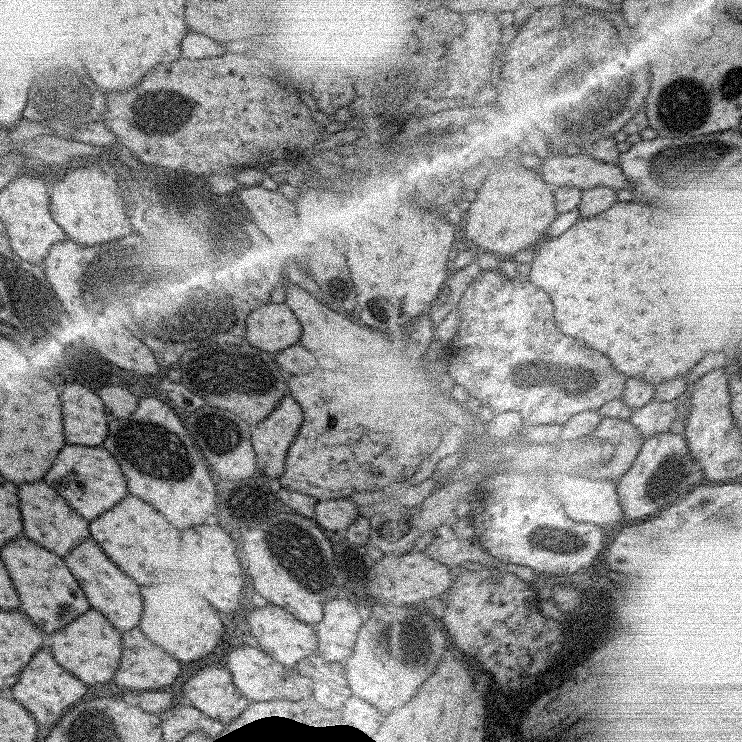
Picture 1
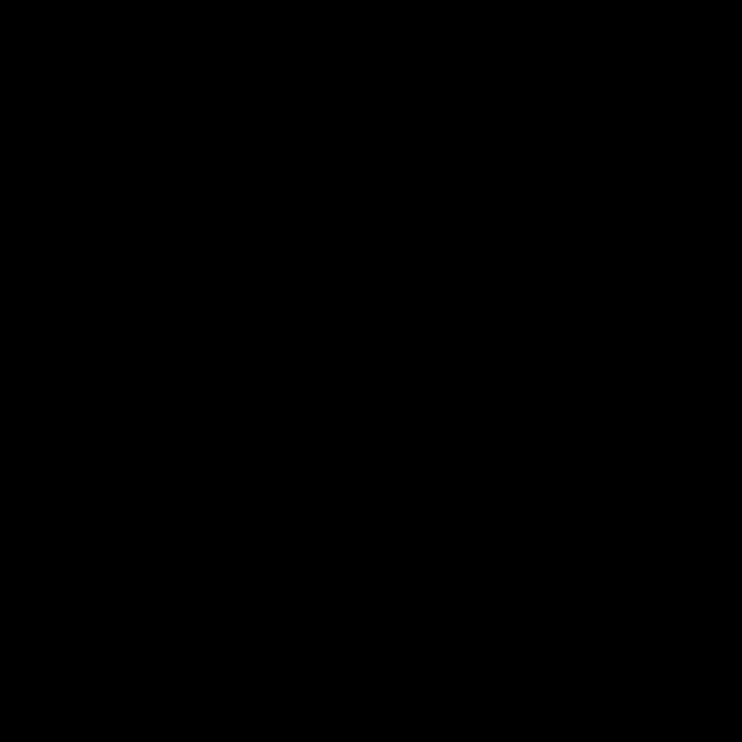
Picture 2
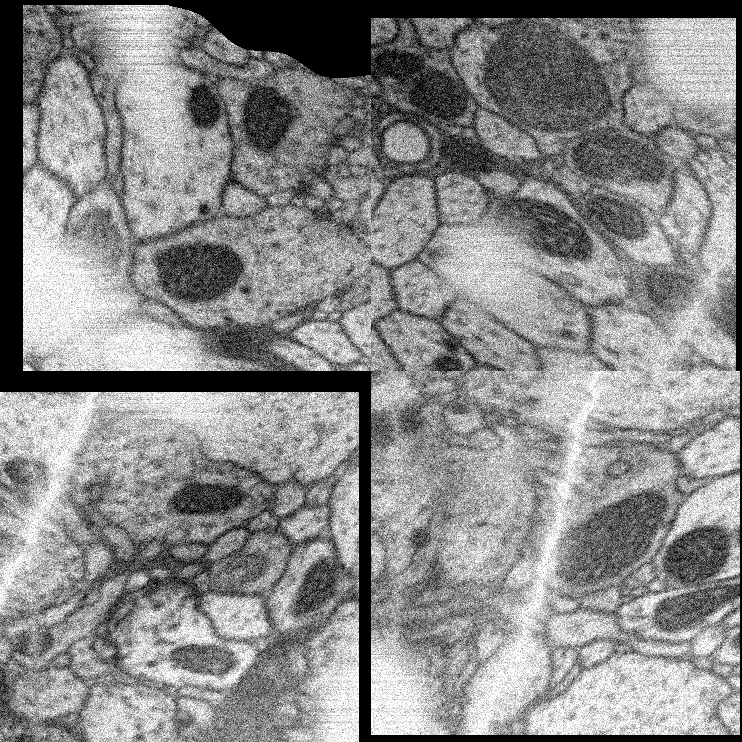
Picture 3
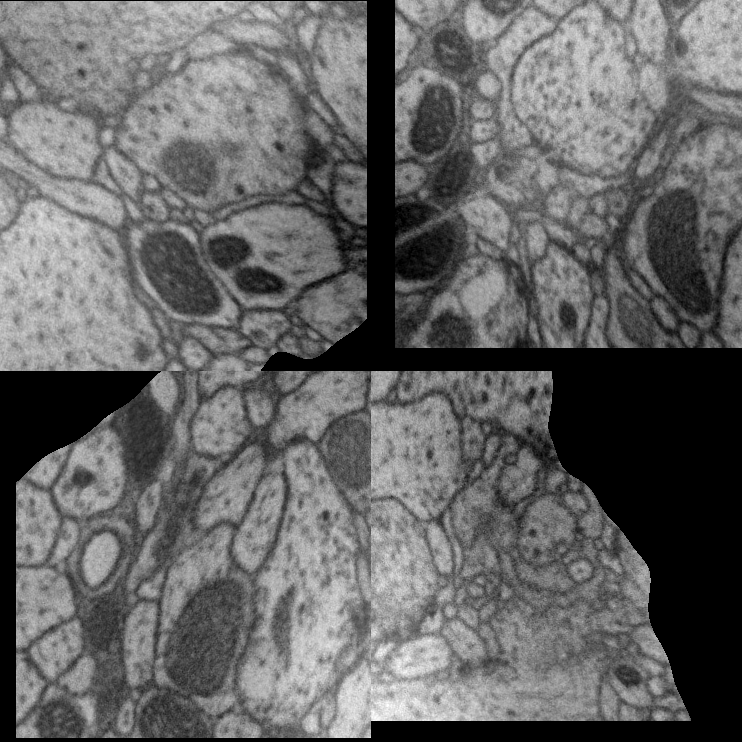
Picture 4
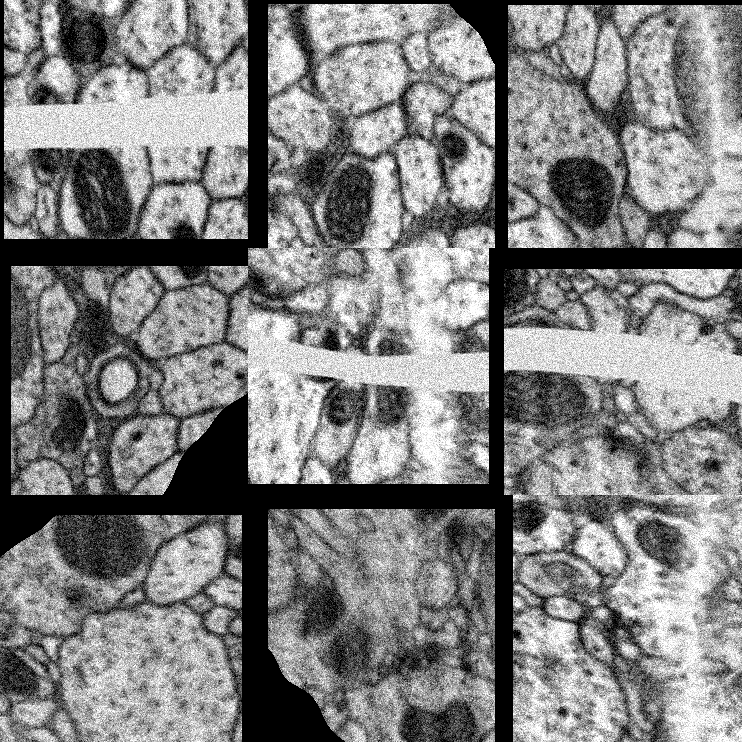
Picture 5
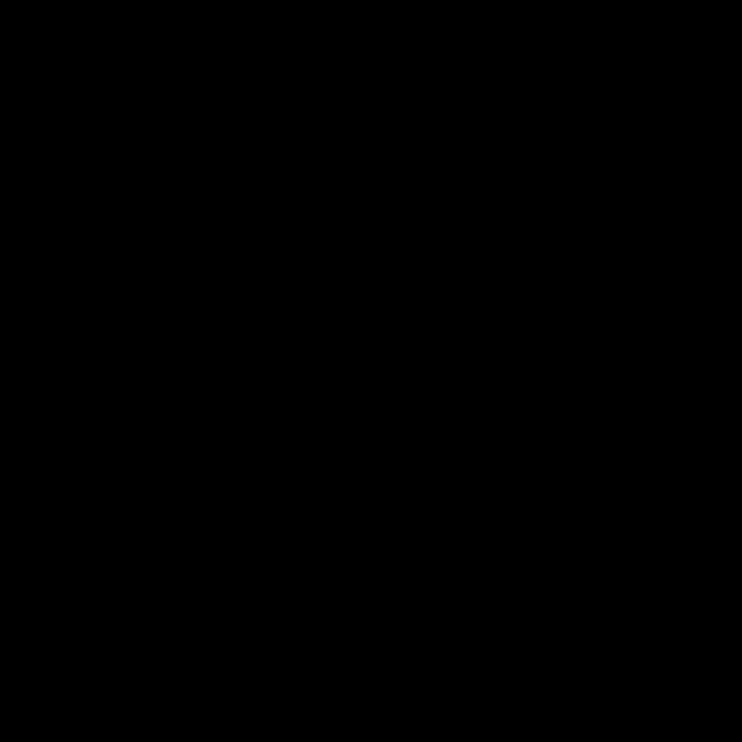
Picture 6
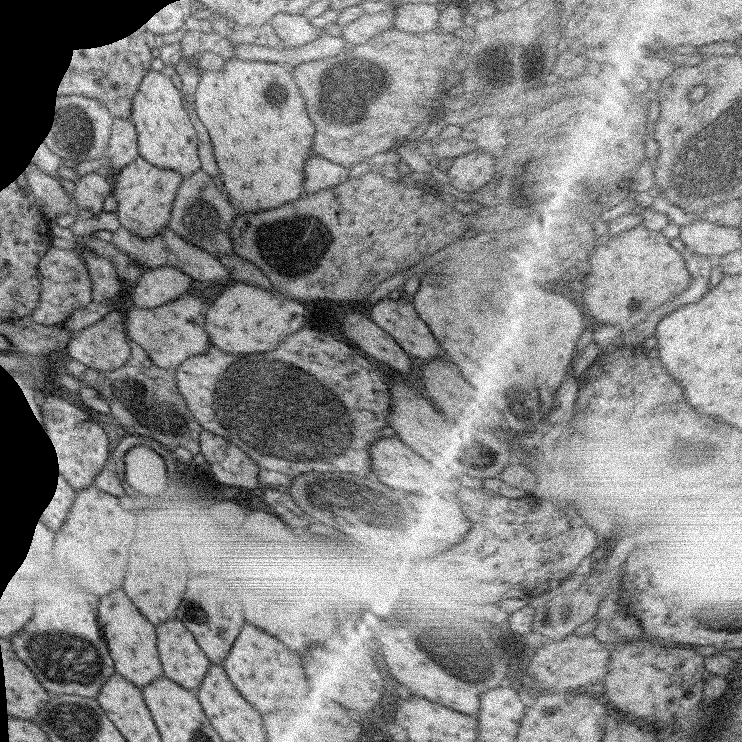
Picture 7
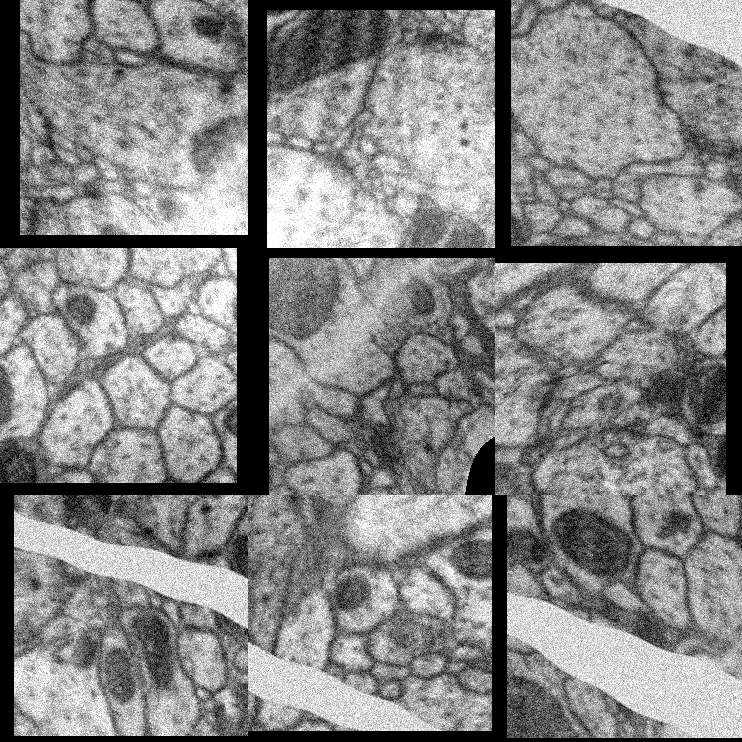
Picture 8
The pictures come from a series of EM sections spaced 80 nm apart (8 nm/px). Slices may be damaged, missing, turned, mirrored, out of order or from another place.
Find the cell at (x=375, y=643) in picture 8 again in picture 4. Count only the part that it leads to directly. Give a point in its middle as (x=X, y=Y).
(x=637, y=339)

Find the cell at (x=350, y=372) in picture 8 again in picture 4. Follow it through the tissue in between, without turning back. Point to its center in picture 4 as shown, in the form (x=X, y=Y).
(x=227, y=493)

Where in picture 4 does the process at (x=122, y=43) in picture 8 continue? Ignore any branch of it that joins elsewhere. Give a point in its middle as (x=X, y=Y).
(x=356, y=696)

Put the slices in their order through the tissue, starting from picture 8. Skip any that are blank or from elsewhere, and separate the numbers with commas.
8, 5, 7, 3, 1, 4

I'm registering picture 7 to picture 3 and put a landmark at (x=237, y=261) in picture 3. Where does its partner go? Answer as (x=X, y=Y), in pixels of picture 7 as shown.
(x=329, y=230)

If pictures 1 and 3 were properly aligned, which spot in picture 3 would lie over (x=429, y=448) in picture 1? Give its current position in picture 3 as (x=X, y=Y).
(x=74, y=575)

